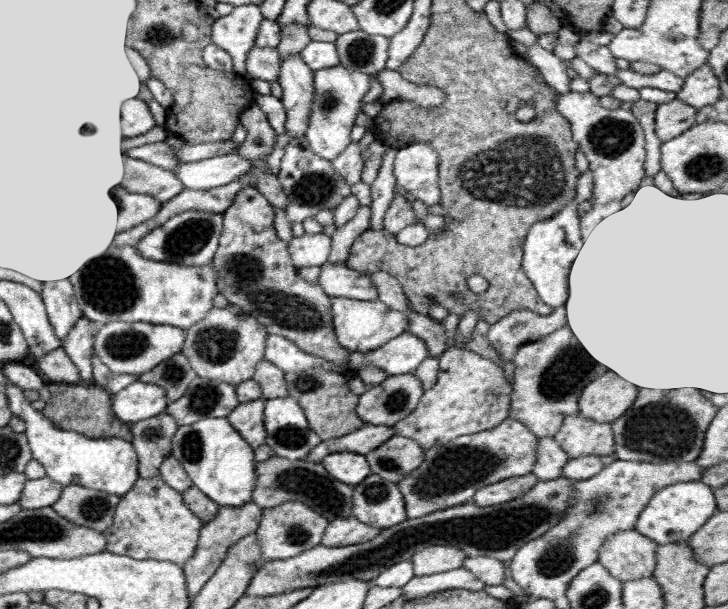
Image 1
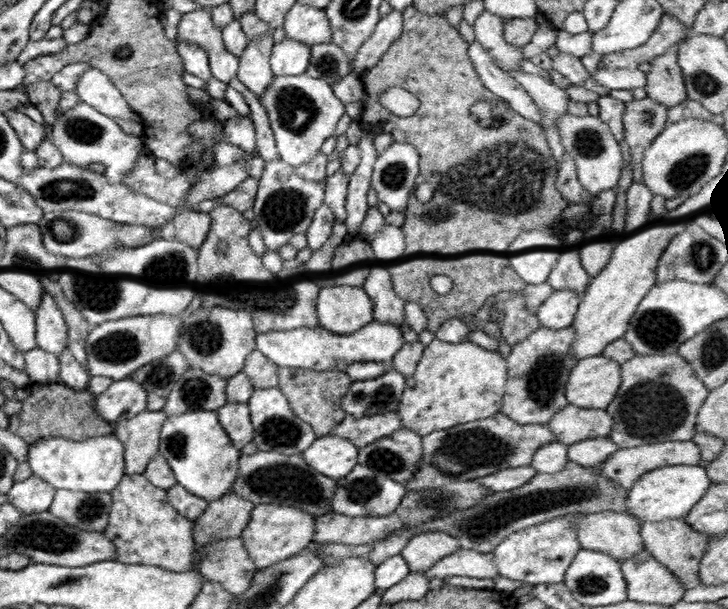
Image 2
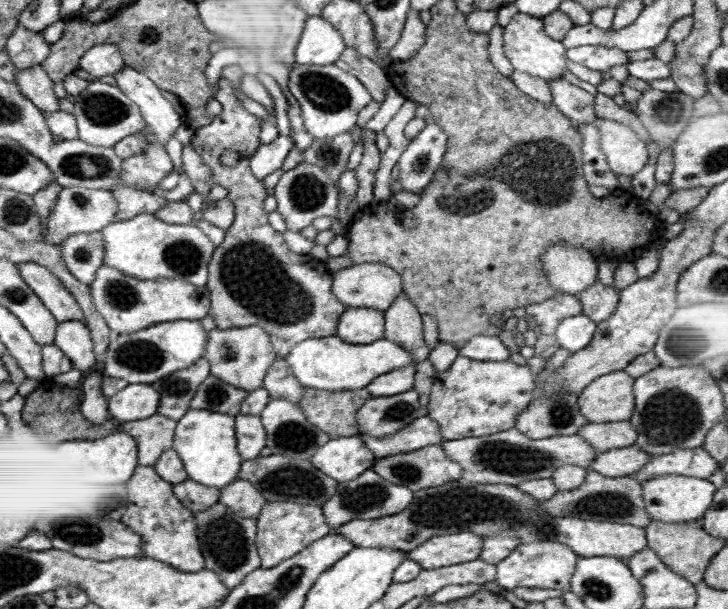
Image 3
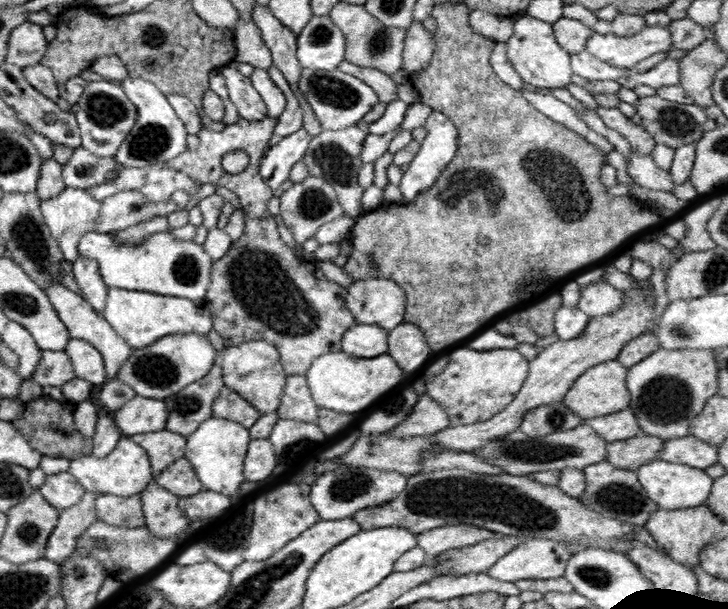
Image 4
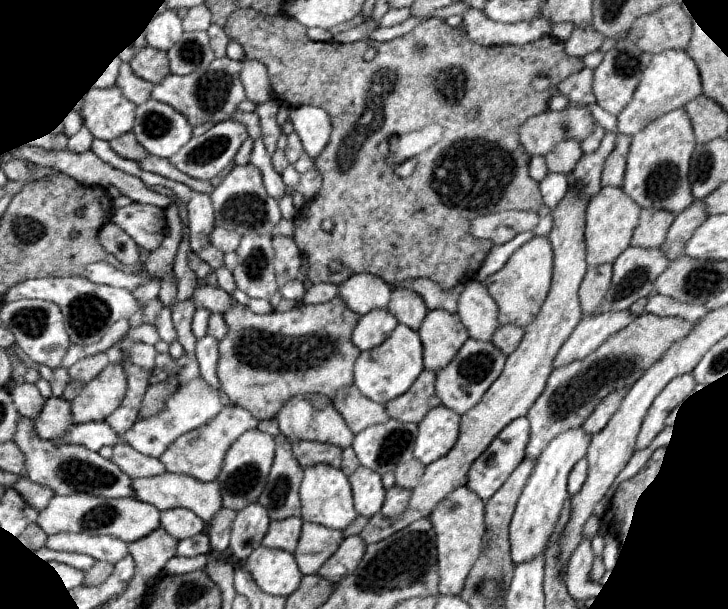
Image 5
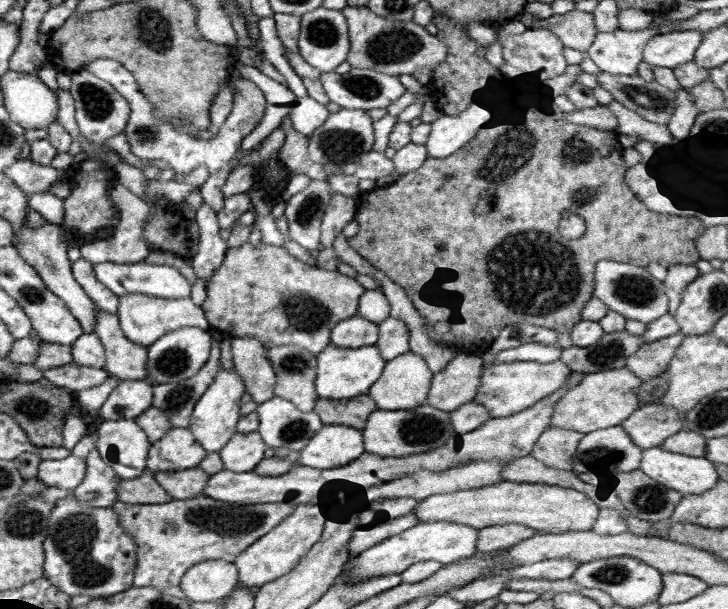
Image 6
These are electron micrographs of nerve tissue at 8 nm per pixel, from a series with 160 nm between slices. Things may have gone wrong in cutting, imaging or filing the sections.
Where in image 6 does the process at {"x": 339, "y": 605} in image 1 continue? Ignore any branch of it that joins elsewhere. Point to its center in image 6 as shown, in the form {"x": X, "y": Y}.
{"x": 443, "y": 542}

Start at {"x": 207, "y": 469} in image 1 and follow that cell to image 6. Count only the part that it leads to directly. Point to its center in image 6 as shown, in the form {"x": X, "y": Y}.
{"x": 215, "y": 418}

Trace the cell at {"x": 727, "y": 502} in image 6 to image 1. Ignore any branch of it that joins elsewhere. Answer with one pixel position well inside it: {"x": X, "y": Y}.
{"x": 679, "y": 575}

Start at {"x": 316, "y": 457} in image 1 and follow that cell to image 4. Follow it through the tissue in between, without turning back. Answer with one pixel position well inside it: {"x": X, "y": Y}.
{"x": 429, "y": 417}

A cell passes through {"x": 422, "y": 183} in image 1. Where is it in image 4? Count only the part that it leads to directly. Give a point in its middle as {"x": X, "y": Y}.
{"x": 442, "y": 141}

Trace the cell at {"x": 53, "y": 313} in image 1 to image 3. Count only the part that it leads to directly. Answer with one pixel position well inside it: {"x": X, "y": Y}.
{"x": 73, "y": 338}

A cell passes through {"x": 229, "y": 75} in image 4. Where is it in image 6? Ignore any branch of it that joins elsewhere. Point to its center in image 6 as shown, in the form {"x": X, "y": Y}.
{"x": 150, "y": 139}

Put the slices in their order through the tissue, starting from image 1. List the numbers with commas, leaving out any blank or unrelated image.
1, 2, 3, 4, 5, 6

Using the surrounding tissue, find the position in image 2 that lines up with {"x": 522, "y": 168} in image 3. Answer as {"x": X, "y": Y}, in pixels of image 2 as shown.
{"x": 498, "y": 175}

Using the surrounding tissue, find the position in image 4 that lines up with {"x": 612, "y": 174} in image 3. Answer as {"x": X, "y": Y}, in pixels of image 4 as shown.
{"x": 621, "y": 187}

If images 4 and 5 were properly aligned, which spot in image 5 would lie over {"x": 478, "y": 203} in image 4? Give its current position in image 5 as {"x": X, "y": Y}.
{"x": 372, "y": 149}

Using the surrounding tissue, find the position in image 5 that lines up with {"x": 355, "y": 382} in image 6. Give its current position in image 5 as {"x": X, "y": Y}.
{"x": 407, "y": 370}

